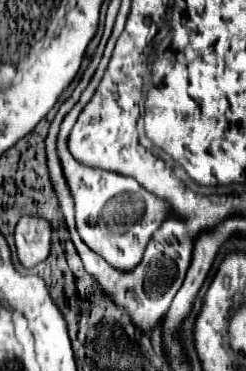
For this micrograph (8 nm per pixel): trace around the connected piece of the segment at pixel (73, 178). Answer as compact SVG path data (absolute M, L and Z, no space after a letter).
M79 99L77 103L66 115L58 135L58 155L76 201L76 227L84 243L100 253L114 269L130 271L140 263L146 243L150 241L152 233L170 217L172 209L166 199L160 199L158 195L142 189L132 177L116 175L114 171L100 171L98 167L88 167L72 157L68 149L68 135L86 101Z

